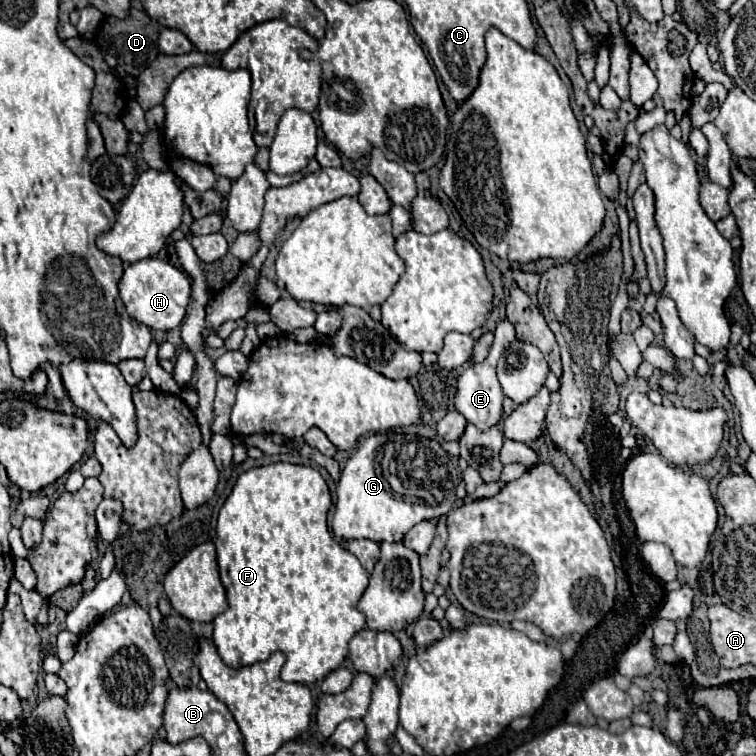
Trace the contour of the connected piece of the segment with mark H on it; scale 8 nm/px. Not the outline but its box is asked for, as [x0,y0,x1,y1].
[118,257,190,331]

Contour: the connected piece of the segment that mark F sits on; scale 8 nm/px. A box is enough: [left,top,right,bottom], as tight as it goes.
[212,461,368,683]

